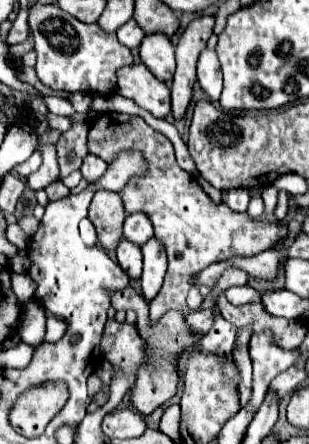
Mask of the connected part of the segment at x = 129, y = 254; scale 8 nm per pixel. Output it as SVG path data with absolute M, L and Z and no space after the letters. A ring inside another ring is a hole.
M122 239L116 249L116 257L118 257L118 263L124 269L124 273L132 281L138 281L142 275L142 253L140 253L138 245L130 245L130 241Z

